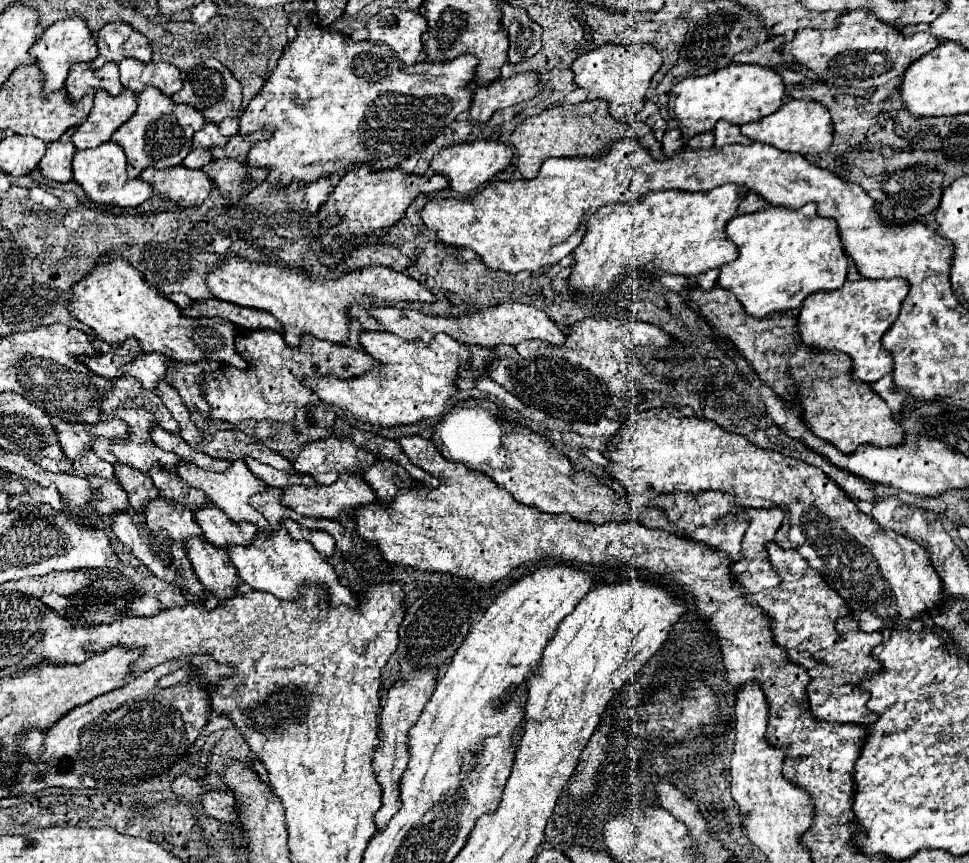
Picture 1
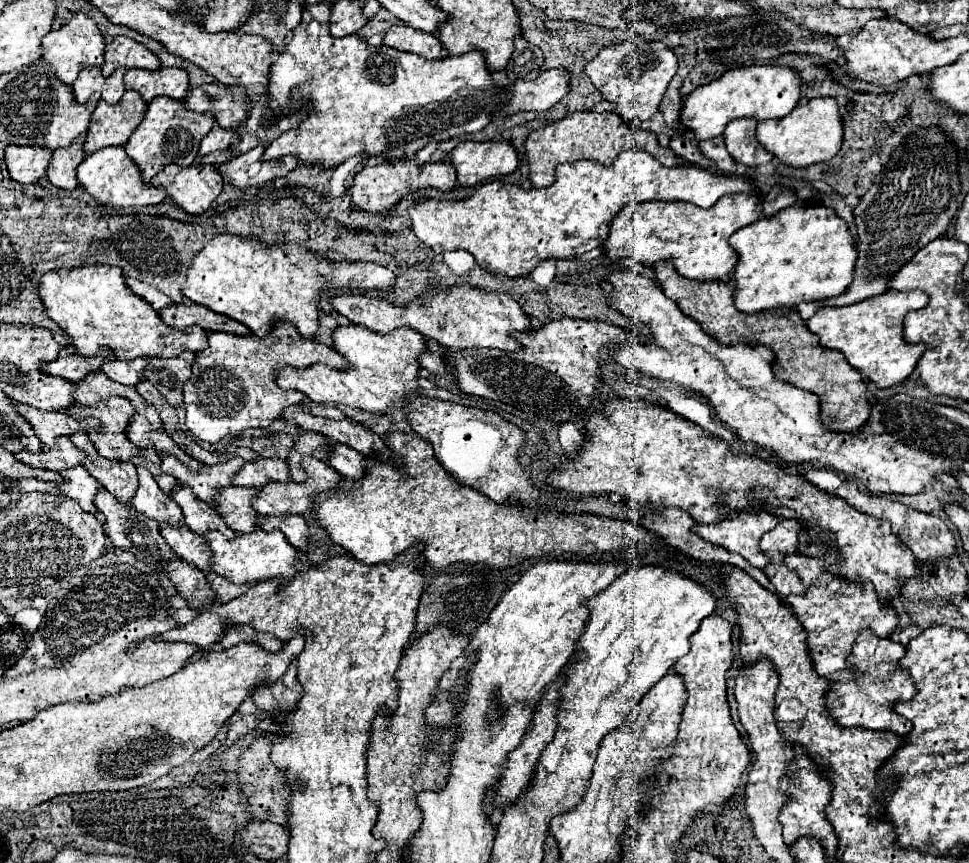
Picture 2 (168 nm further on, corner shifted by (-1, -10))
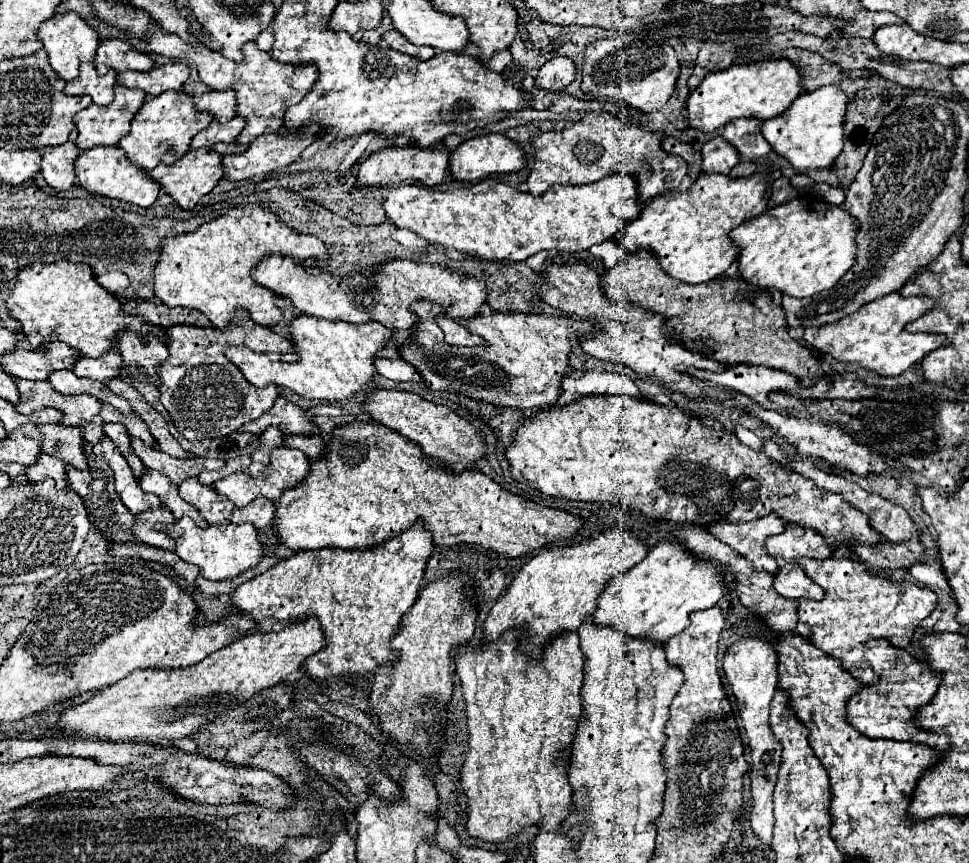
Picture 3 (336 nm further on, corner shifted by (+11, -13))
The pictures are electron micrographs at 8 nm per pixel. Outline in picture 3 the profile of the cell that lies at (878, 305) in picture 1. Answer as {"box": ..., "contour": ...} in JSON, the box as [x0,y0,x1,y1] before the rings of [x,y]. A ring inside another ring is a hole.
{"box":[803,293,945,377],"contour":[[[891,293],[863,305],[859,311],[843,317],[839,323],[805,329],[803,339],[811,347],[835,357],[837,361],[859,363],[861,367],[871,369],[879,375],[897,377],[911,365],[919,363],[927,353],[945,343],[945,335],[939,333],[905,333],[905,325],[923,317],[927,311],[933,309],[933,305],[935,301],[925,295],[903,297],[901,293]]]}

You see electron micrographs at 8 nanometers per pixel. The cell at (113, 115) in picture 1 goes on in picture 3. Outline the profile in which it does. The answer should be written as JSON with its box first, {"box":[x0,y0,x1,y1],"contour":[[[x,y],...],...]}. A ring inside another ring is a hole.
{"box":[75,85,143,150],"contour":[[[117,85],[115,101],[107,106],[92,103],[75,115],[79,131],[77,146],[81,150],[95,146],[114,146],[129,133],[131,119],[143,105],[143,91]]]}

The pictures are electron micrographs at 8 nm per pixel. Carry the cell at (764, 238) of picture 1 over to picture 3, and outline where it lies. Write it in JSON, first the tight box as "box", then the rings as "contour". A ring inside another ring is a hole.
{"box":[729,195,857,297],"contour":[[[803,195],[741,223],[729,237],[741,249],[739,273],[747,283],[791,297],[811,297],[831,289],[855,265],[857,231],[857,221],[843,207]]]}

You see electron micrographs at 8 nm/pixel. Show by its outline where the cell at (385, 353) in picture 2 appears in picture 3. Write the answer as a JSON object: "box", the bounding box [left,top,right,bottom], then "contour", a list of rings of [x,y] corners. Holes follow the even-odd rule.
{"box":[225,315,391,401],"contour":[[[299,315],[289,323],[289,329],[293,349],[299,355],[295,363],[283,363],[279,353],[255,353],[247,347],[229,347],[225,349],[225,357],[241,369],[251,385],[265,387],[267,383],[275,383],[305,399],[343,401],[361,391],[377,375],[373,367],[375,353],[391,339],[391,331],[377,321],[349,325],[345,321]]]}

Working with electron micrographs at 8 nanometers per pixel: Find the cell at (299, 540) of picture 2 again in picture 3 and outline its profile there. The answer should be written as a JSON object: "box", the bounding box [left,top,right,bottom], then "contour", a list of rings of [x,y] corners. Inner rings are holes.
{"box":[229,497,275,529],"contour":[[[257,497],[243,509],[235,507],[229,521],[231,523],[253,523],[257,529],[265,529],[273,523],[273,513],[275,513],[275,505],[265,497]]]}

